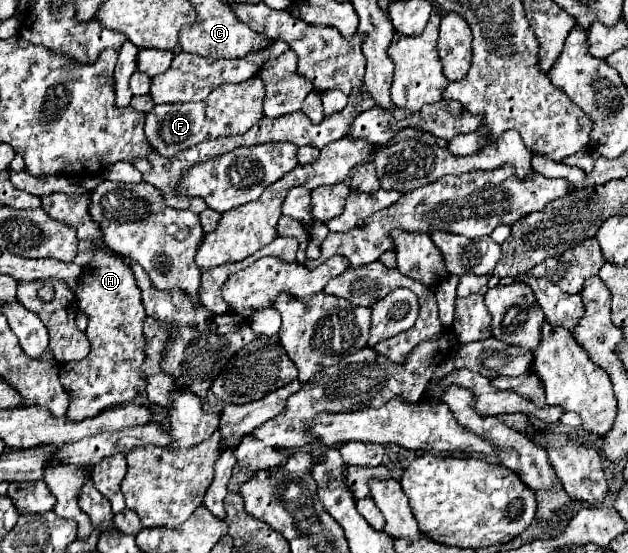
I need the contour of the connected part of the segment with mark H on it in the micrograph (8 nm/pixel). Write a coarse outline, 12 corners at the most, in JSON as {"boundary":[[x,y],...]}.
{"boundary":[[96,251],[78,289],[86,359],[60,365],[72,421],[146,391],[142,309],[120,255]]}

